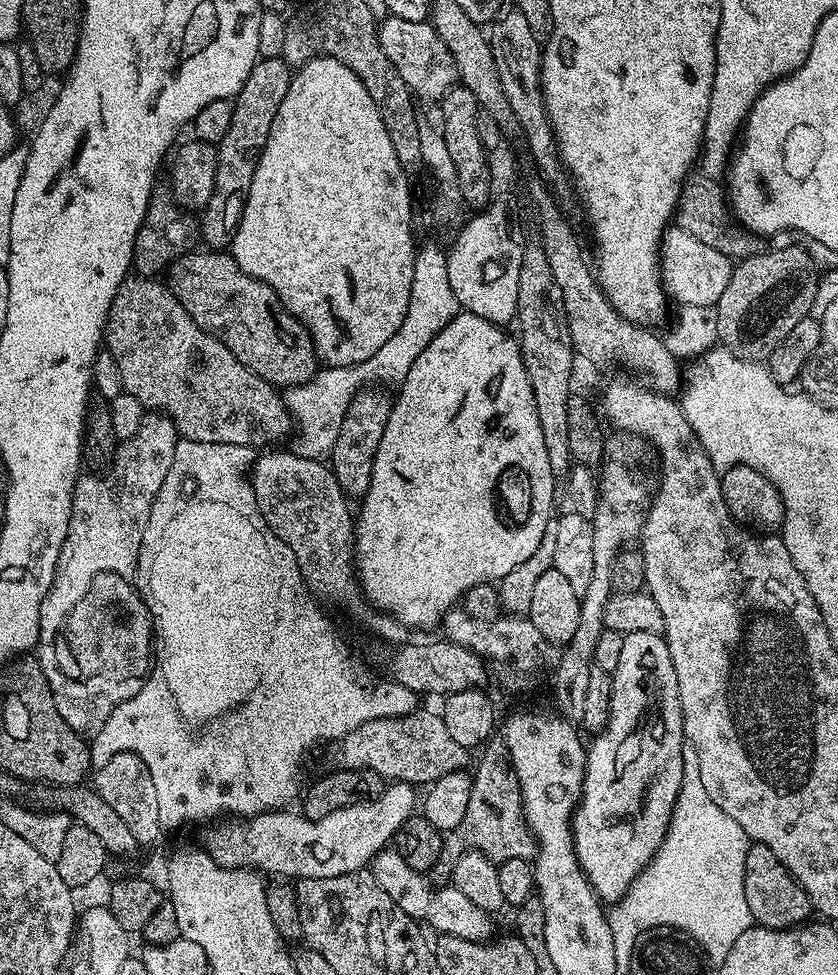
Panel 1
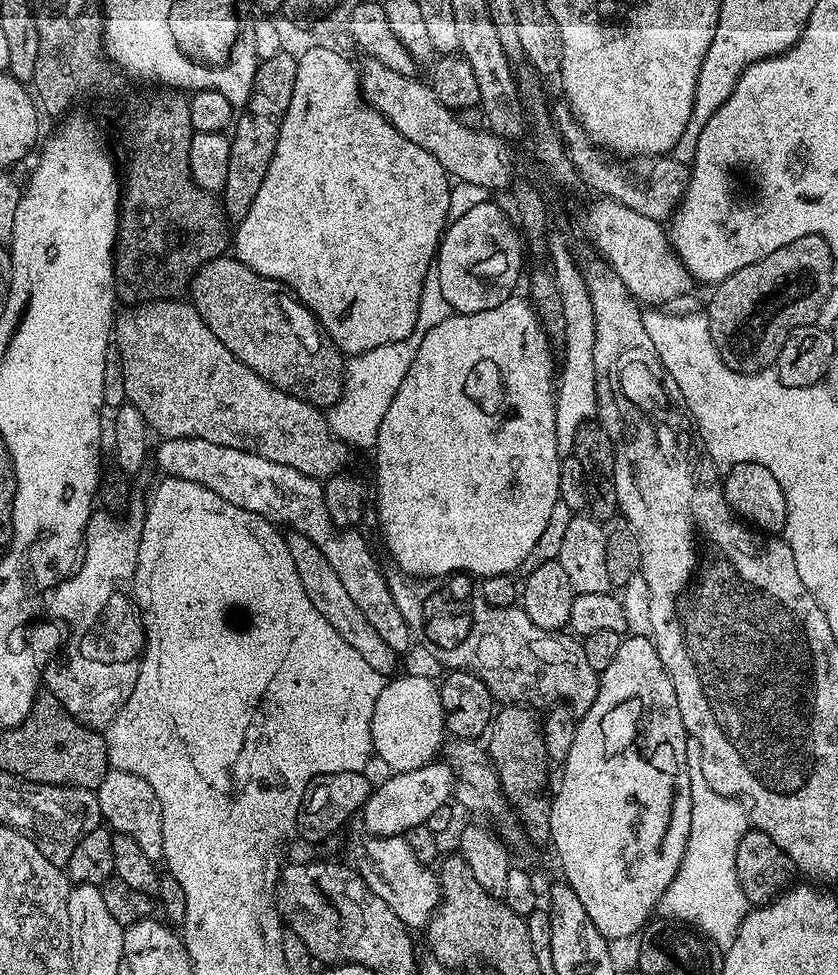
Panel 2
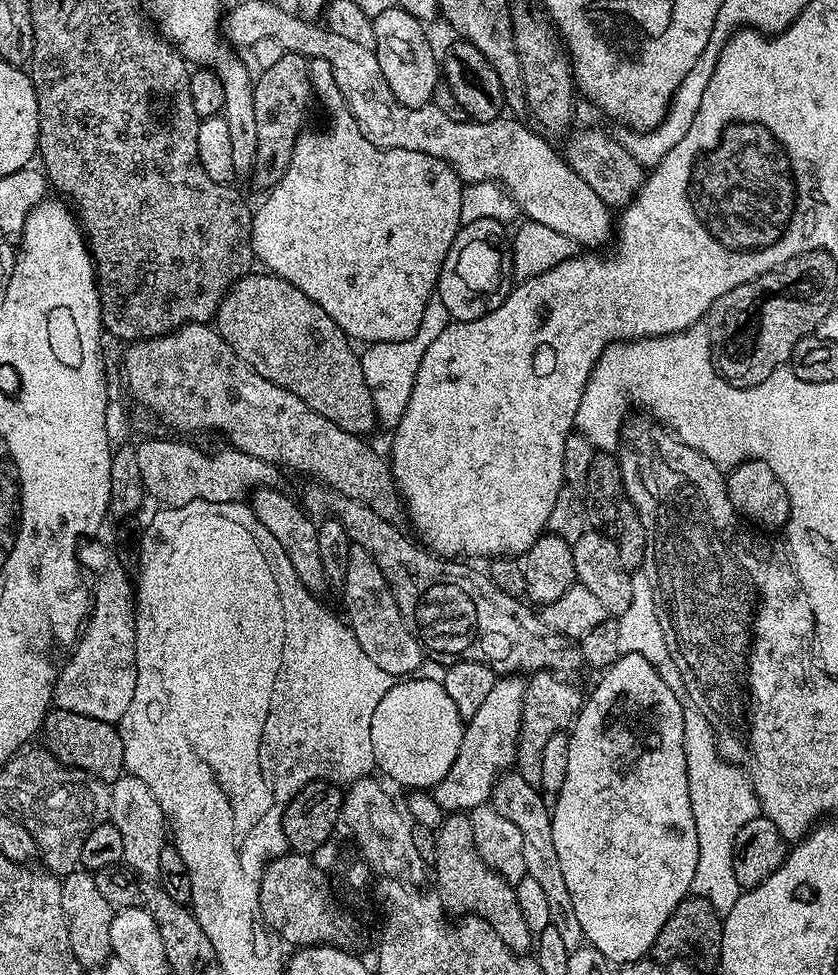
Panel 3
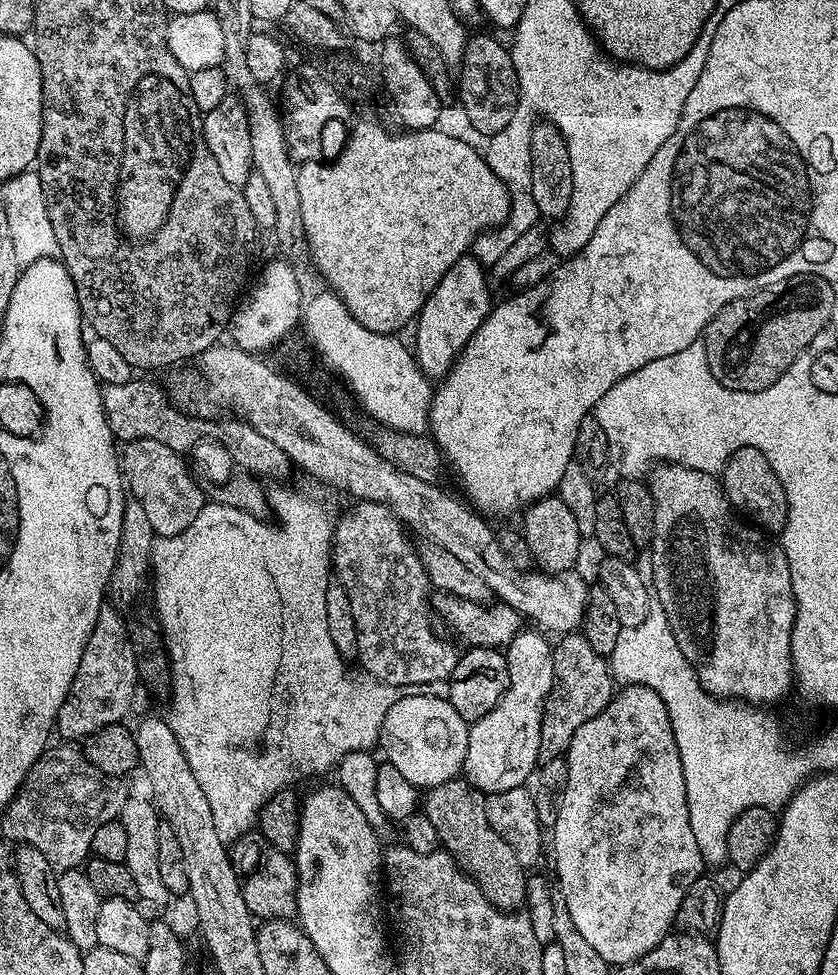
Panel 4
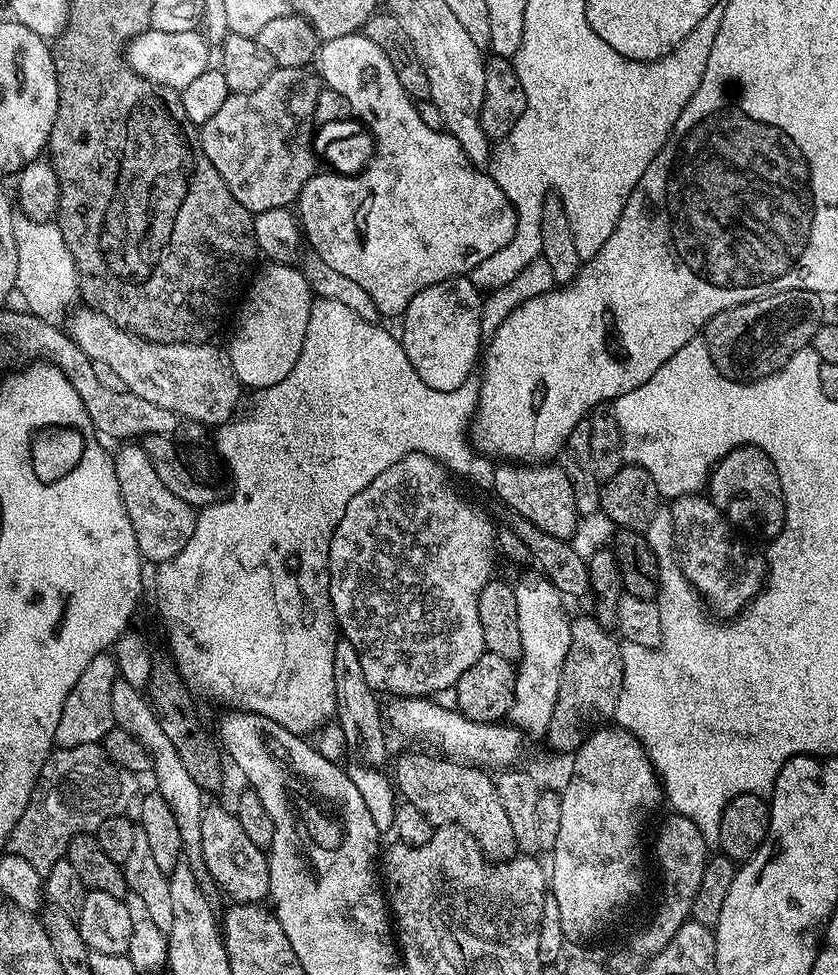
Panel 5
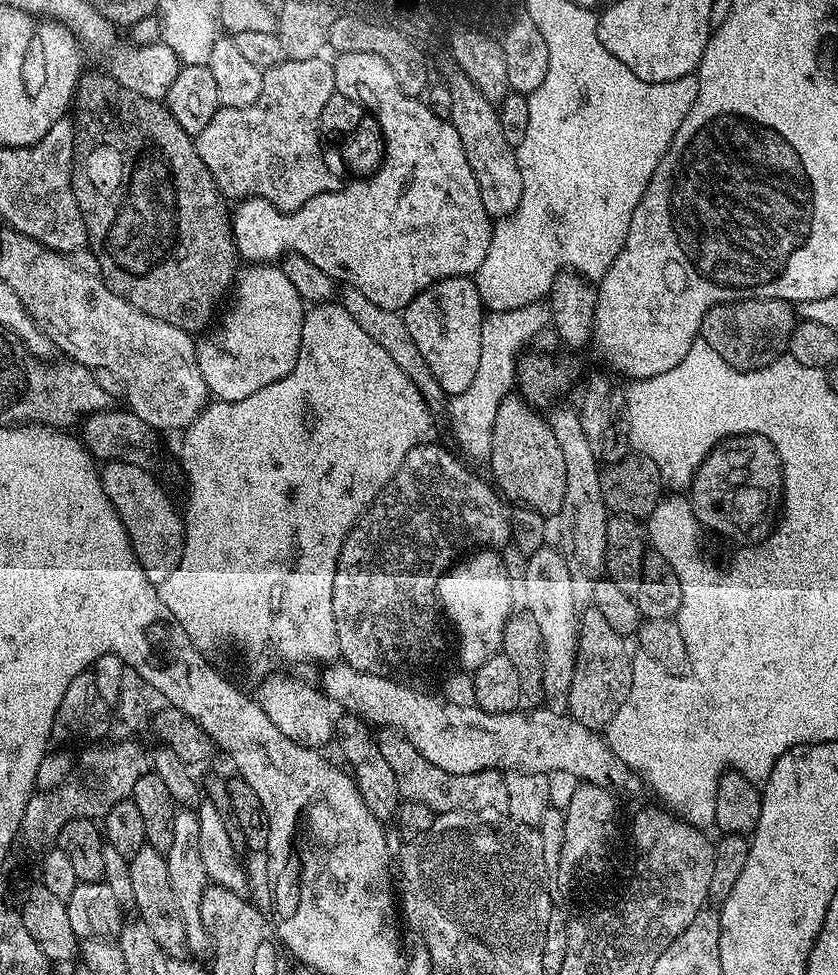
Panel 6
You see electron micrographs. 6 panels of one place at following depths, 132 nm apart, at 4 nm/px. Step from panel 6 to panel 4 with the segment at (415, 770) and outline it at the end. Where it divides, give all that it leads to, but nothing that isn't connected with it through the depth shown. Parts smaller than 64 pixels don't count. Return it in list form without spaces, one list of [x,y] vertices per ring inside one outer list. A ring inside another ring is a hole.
[[[455,778],[450,781],[442,782],[436,788],[427,789],[426,795],[422,800],[422,811],[426,818],[434,825],[434,830],[438,830],[438,838],[443,851],[449,852],[455,858],[457,864],[464,869],[467,875],[475,880],[476,885],[482,890],[482,894],[488,899],[495,908],[502,912],[517,911],[524,904],[524,895],[526,894],[526,869],[518,862],[518,854],[510,850],[510,844],[490,826],[486,818],[484,809],[485,793],[479,792],[472,787],[467,780]]]

